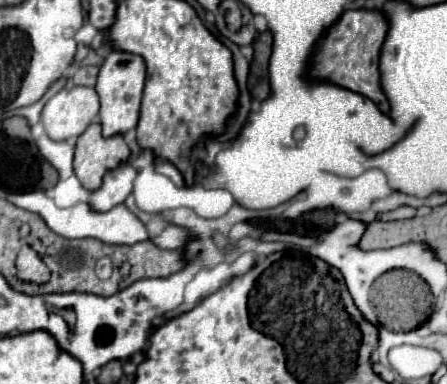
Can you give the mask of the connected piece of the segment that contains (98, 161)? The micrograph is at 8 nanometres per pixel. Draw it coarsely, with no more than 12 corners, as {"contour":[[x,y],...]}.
{"contour":[[94,122],[76,140],[74,174],[100,188],[110,168],[128,160],[122,136],[102,138]]}

